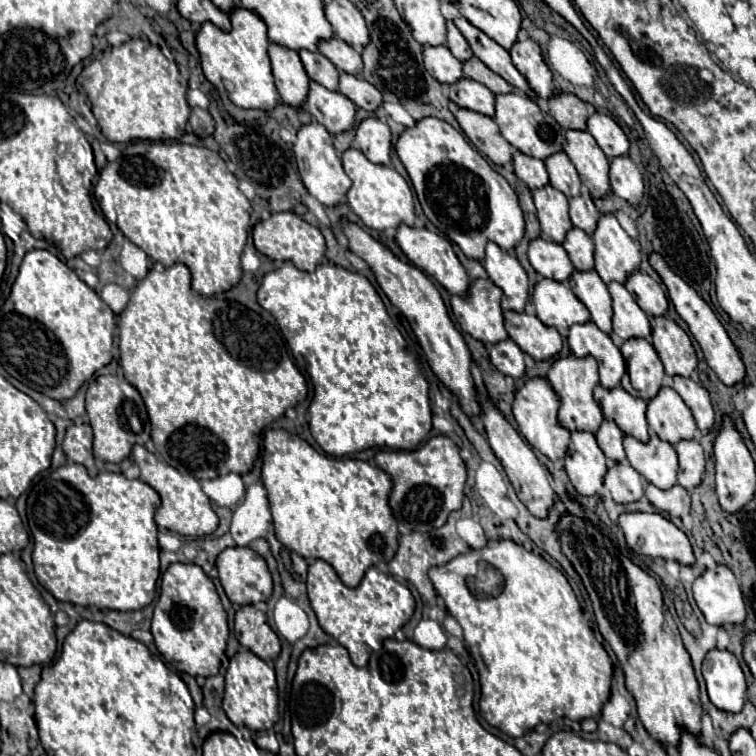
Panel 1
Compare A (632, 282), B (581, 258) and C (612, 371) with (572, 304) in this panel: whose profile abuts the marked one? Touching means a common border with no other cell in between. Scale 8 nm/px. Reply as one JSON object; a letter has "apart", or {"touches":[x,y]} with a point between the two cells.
{"A":"apart","B":"apart","C":{"touches":[576,323]}}

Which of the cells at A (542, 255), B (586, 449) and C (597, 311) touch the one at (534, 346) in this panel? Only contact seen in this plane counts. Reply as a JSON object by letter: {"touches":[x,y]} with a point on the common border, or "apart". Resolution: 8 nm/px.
{"A":"apart","B":"apart","C":"apart"}

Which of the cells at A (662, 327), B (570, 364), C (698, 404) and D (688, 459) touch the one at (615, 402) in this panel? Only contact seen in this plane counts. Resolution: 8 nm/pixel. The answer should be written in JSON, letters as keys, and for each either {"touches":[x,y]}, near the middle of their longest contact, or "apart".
{"A":"apart","B":{"touches":[597,401]},"C":"apart","D":"apart"}

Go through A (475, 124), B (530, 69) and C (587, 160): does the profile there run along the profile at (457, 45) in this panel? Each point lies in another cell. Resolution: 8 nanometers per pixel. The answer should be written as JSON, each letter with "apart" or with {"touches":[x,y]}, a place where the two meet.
{"A":"apart","B":"apart","C":"apart"}

